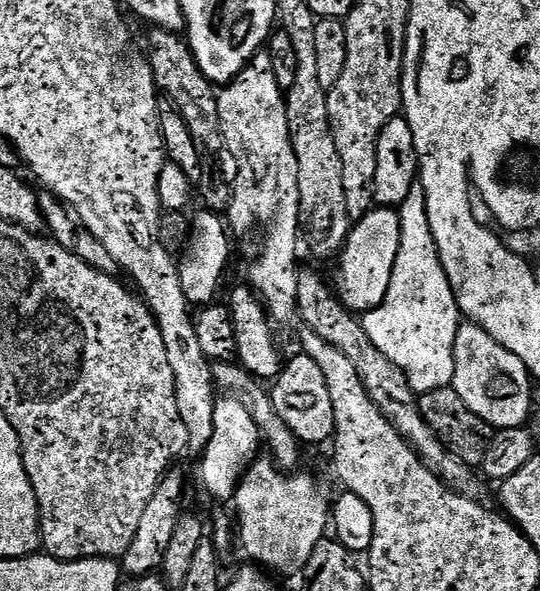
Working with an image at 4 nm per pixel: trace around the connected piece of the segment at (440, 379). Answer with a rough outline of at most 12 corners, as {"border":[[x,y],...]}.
{"border":[[421,182],[372,345],[423,396],[453,384],[460,312]]}

